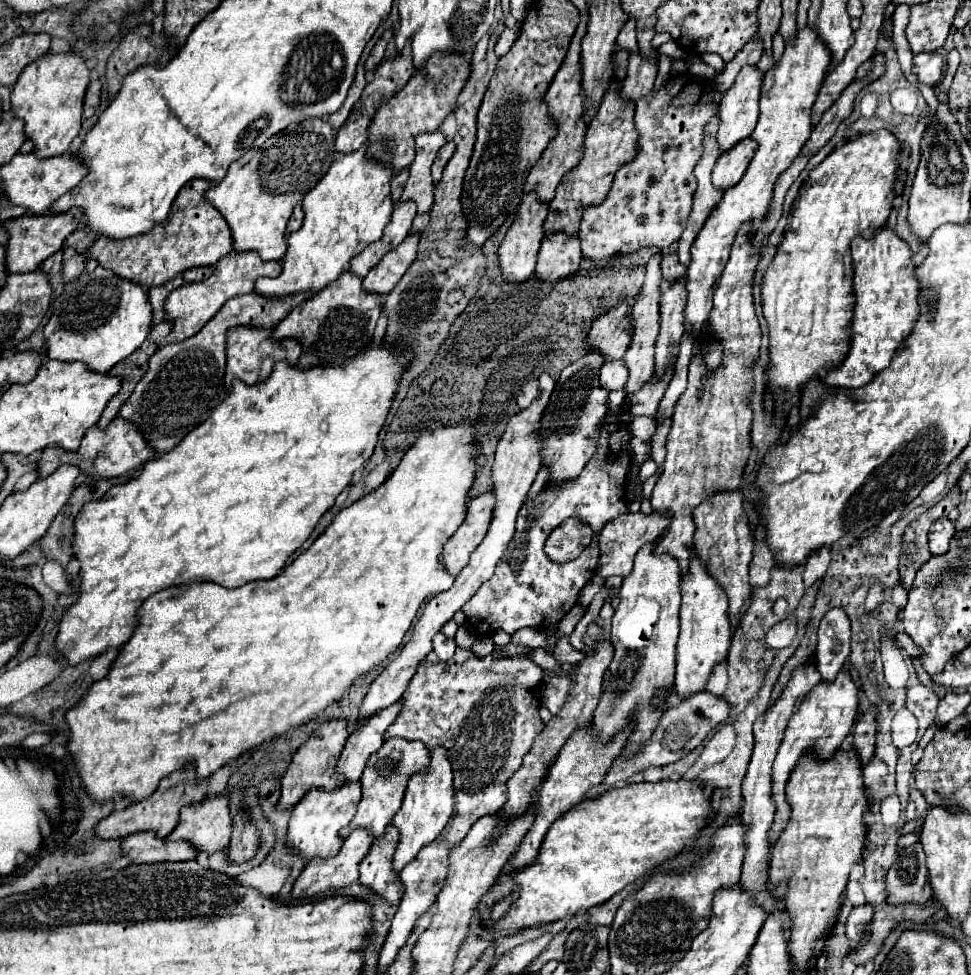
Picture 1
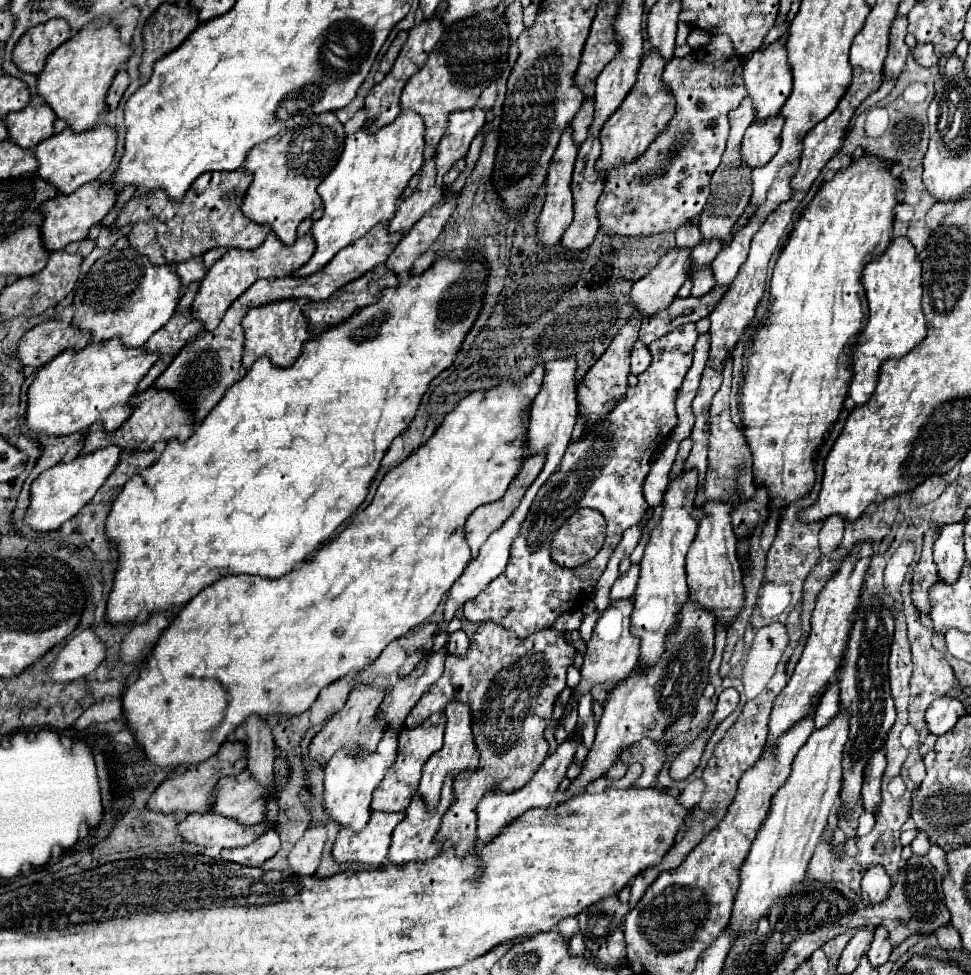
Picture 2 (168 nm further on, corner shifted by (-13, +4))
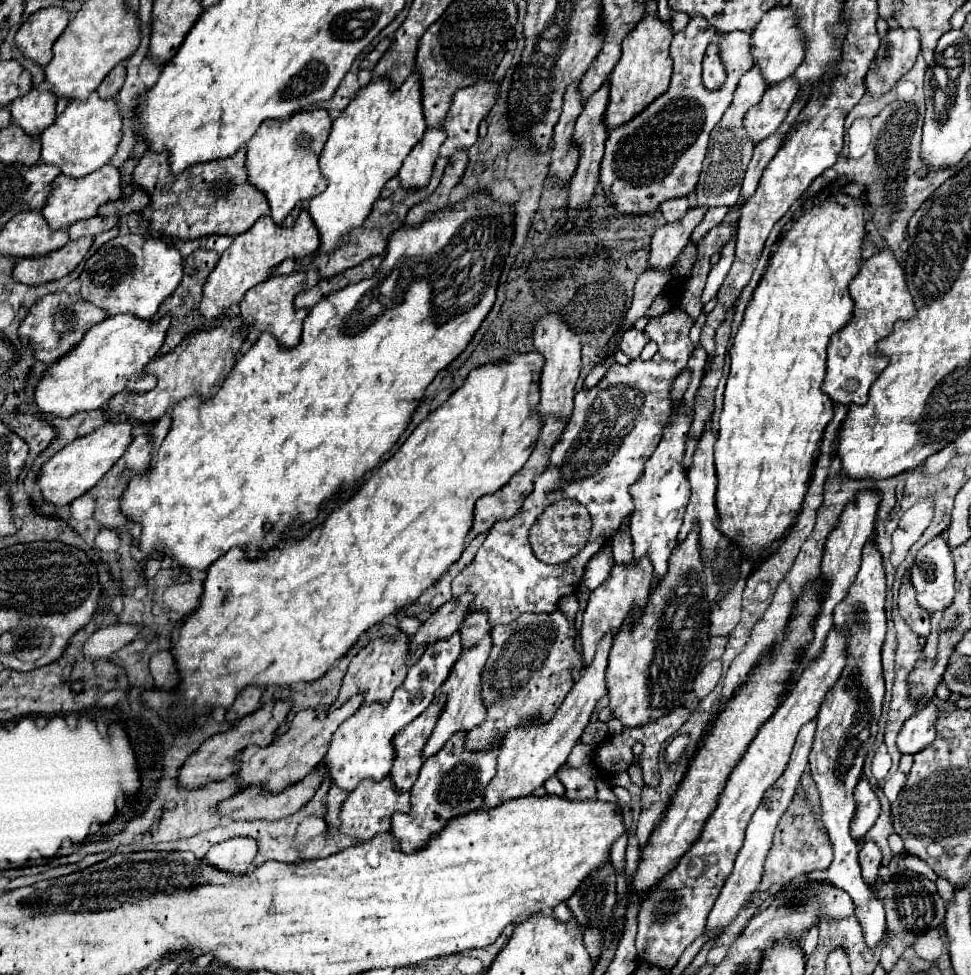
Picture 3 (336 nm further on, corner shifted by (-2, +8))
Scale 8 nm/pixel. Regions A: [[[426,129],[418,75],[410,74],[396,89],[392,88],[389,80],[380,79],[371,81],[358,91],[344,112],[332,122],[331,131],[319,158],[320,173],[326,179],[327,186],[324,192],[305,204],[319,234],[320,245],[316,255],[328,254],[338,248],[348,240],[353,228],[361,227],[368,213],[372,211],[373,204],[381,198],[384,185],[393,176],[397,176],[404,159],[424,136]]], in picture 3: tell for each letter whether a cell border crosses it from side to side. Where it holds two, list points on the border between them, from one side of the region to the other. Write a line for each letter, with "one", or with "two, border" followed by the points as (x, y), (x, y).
A: one

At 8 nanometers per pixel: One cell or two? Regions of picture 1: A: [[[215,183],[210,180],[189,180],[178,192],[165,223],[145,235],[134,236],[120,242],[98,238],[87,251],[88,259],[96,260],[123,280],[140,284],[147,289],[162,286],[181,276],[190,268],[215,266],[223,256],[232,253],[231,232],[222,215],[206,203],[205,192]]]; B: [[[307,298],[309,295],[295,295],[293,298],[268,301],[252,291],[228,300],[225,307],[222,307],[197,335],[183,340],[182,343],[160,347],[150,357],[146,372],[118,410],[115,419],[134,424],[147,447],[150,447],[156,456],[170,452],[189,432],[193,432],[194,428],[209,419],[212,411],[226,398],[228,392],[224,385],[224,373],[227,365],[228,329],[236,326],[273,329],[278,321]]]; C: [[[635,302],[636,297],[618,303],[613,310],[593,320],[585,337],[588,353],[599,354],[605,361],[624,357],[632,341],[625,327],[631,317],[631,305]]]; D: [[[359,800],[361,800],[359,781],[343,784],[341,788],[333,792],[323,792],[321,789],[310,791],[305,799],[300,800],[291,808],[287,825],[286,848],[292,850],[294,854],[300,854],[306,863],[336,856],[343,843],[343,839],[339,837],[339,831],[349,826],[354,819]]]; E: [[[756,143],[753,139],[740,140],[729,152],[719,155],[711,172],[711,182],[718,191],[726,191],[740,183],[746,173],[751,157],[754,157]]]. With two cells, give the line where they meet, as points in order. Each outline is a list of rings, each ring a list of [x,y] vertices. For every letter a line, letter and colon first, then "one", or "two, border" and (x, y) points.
A: one
B: one
C: one
D: one
E: one

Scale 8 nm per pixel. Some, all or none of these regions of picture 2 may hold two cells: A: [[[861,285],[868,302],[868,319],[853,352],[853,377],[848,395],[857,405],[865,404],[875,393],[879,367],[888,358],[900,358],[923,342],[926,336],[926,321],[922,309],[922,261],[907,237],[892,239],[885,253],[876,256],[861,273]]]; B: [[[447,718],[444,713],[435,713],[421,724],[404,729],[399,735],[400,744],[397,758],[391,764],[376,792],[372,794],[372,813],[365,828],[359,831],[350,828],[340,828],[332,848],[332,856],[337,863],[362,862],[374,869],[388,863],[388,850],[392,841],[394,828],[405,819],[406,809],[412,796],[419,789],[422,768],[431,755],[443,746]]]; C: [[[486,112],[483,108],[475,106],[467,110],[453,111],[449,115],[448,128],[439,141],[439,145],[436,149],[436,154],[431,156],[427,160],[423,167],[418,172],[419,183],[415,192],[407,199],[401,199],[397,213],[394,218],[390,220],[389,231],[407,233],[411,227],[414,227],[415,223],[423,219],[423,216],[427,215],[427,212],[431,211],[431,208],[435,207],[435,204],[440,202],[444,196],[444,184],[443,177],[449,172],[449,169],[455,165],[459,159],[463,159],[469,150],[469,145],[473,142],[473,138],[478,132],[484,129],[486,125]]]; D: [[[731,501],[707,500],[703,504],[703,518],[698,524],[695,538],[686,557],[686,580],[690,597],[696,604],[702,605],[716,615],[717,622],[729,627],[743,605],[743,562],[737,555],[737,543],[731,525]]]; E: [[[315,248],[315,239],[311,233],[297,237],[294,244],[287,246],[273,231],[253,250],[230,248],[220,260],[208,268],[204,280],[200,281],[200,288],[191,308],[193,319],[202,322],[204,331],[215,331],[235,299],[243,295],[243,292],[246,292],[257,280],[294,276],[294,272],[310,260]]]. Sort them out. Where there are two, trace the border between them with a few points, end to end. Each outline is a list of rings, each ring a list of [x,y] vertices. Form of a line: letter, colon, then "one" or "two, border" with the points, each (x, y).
A: one
B: two, border (372, 811), (389, 811), (405, 811)
C: two, border (434, 156), (435, 180), (443, 187)
D: one
E: one

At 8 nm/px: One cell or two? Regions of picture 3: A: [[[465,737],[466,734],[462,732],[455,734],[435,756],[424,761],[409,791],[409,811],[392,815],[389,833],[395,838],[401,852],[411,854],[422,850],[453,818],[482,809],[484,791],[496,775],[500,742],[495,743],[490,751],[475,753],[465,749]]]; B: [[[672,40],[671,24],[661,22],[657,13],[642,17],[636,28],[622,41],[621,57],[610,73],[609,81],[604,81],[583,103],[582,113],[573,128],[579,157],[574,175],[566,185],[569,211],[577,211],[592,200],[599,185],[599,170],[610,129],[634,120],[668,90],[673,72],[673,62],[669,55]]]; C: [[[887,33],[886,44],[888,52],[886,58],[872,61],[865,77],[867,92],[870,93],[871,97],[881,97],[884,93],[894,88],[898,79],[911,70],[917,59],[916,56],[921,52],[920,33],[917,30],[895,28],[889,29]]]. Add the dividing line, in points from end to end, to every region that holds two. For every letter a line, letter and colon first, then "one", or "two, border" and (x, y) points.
A: one
B: two, border (609, 81), (608, 101), (602, 117), (602, 123), (609, 130)
C: one

